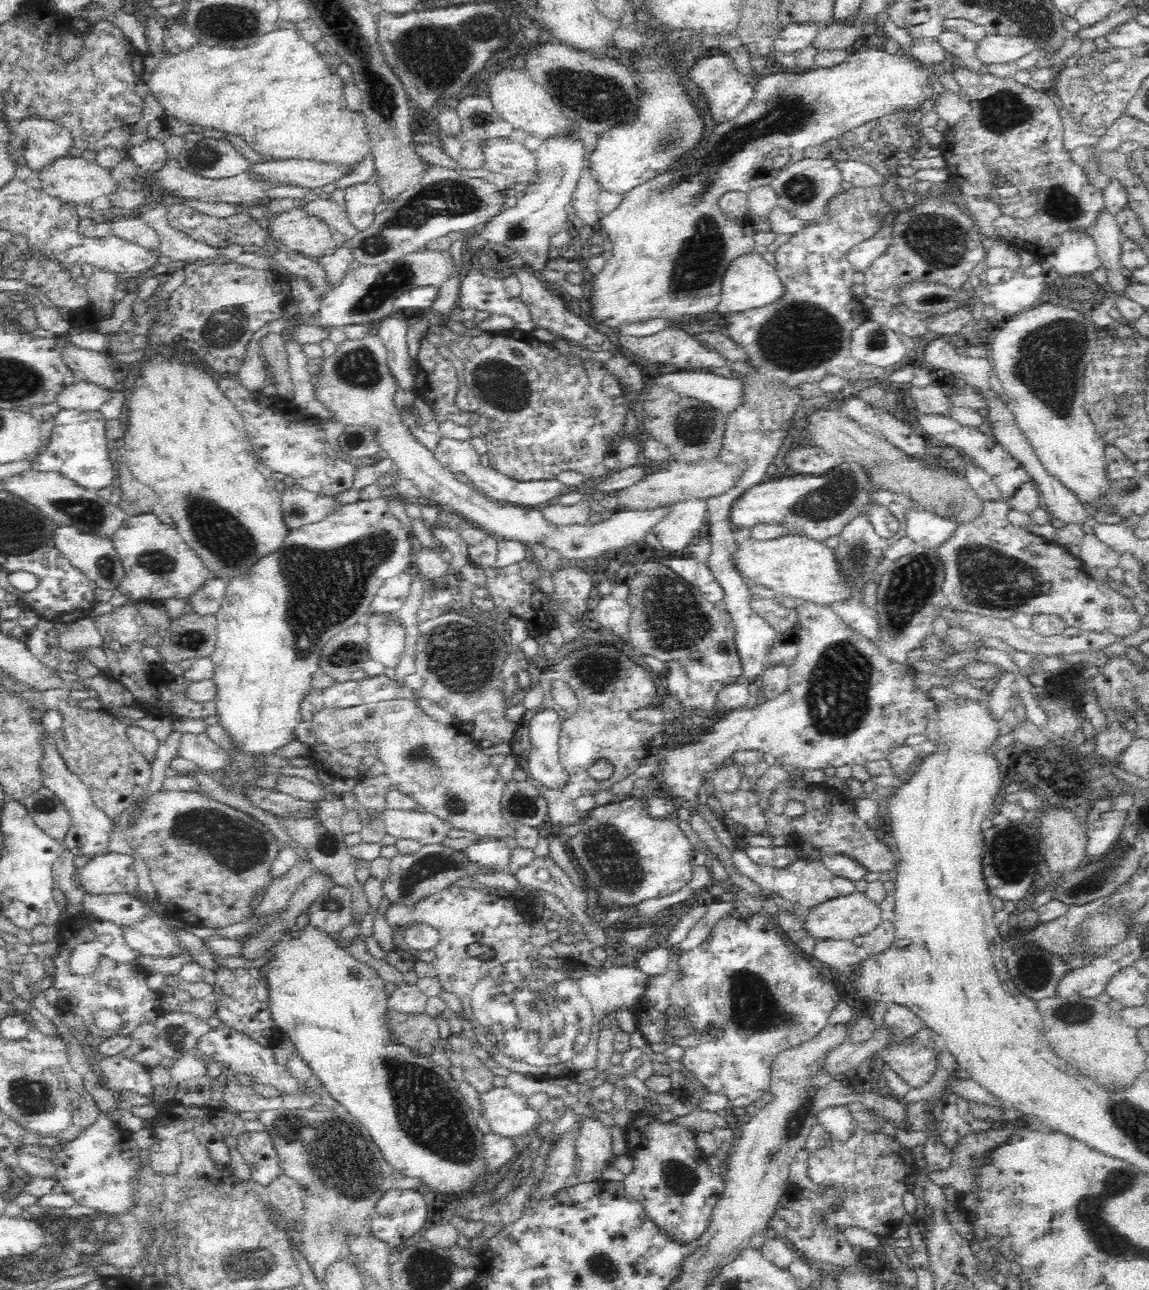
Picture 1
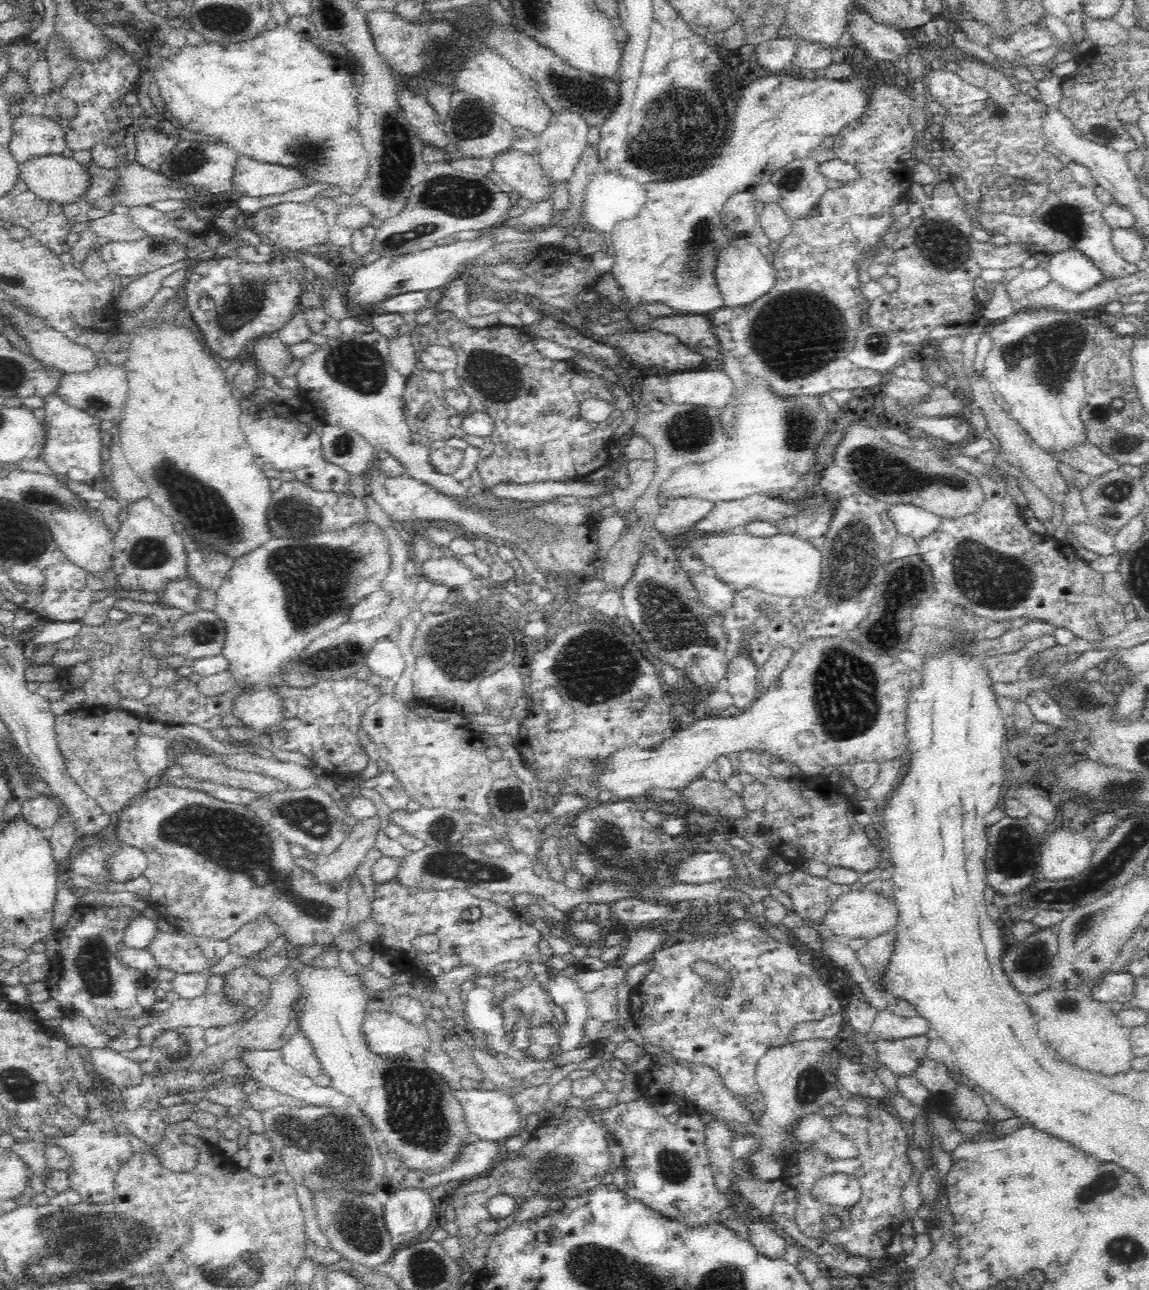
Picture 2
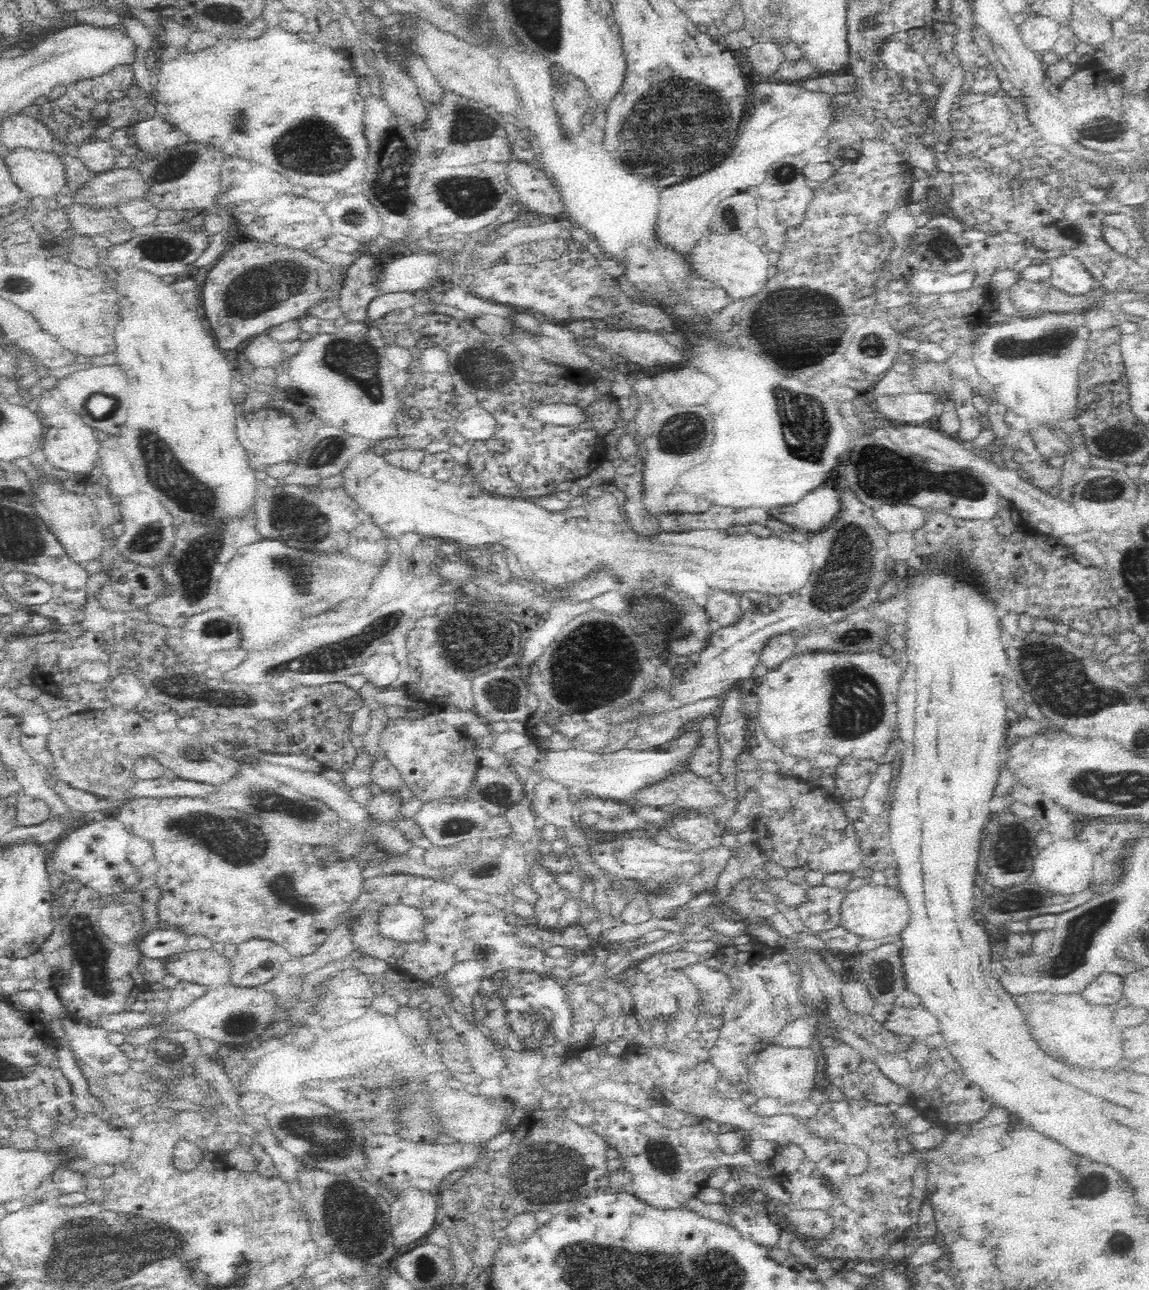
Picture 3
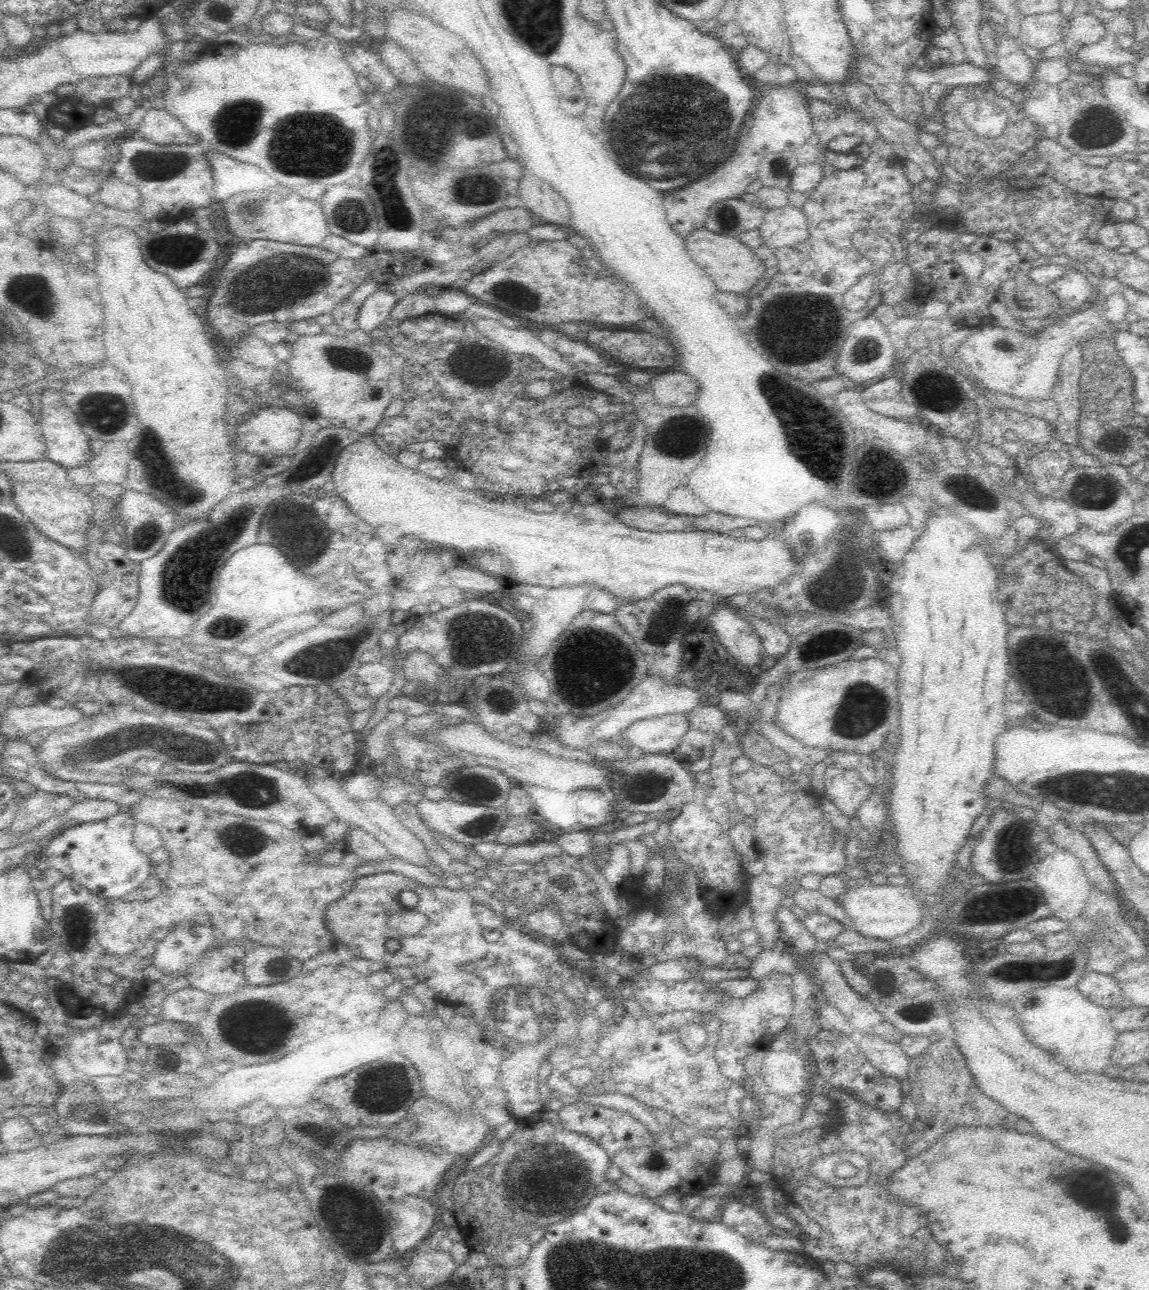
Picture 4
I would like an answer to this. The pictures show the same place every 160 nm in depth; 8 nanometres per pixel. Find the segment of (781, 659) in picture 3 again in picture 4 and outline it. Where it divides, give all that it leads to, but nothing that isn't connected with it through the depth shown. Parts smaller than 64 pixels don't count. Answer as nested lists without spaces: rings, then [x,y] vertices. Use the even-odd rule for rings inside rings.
[[[758,615],[750,618],[750,624],[754,626],[753,629],[759,636],[761,642],[760,656],[766,665],[778,662],[789,651],[794,636],[790,636],[780,627],[758,618]]]

